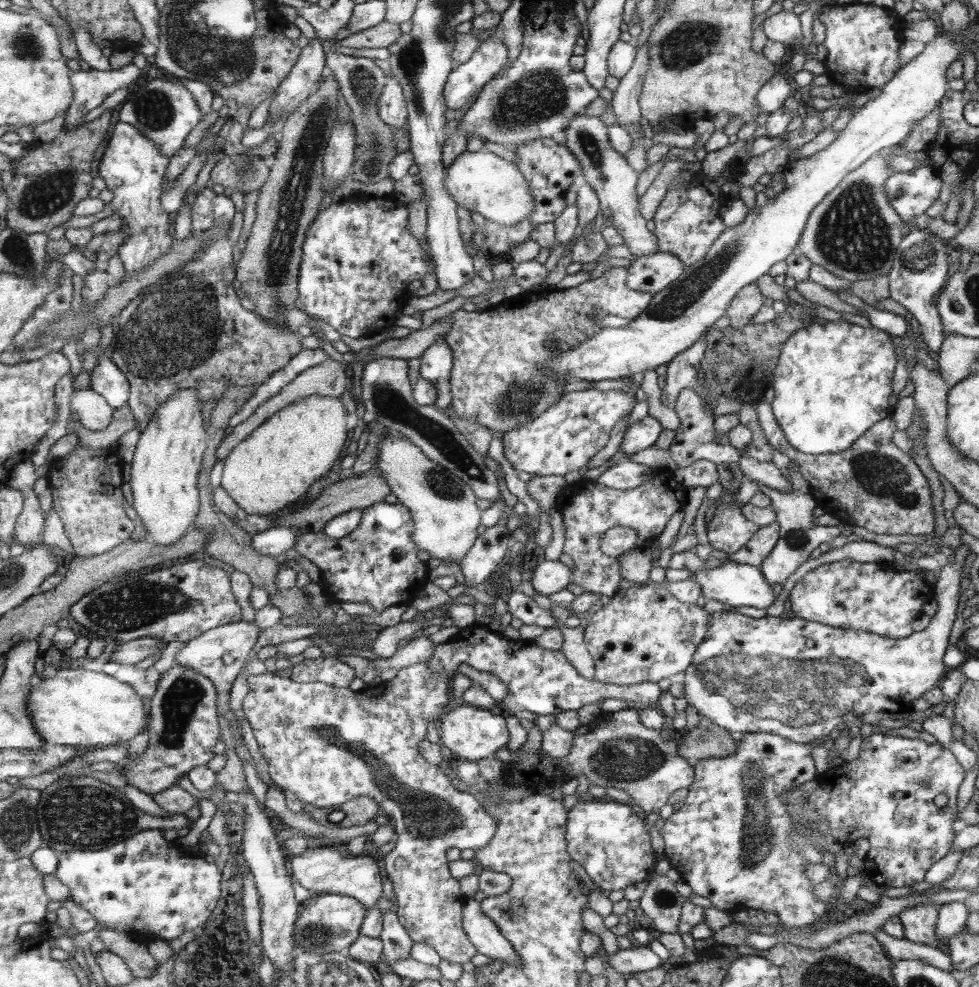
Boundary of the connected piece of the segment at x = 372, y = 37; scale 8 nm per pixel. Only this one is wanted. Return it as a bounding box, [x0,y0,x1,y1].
[335,21,402,48]

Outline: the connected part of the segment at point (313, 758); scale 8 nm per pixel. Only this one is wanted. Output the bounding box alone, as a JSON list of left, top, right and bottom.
[243,662,498,965]

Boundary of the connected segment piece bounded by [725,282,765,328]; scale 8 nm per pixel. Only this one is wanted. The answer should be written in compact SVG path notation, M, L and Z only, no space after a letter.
M756 282L741 288L726 310L725 315L730 318L730 328L740 328L750 323L752 317L764 305L764 299L765 296L762 296Z

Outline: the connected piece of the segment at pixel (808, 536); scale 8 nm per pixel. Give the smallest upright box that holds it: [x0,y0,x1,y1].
[757,483,843,588]

